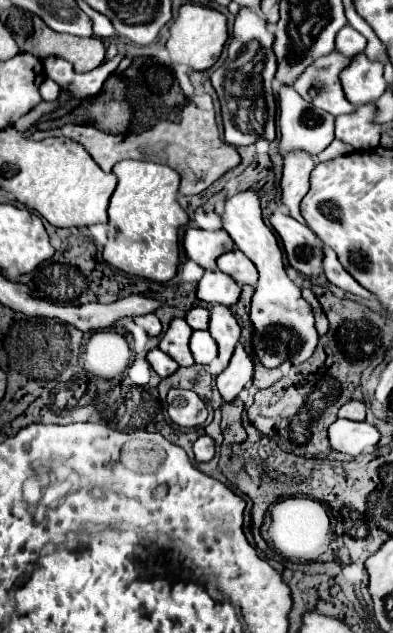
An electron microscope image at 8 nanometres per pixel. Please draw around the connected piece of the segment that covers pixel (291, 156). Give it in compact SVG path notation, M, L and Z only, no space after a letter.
M288 152L284 156L284 176L282 176L282 202L290 208L290 214L304 222L300 216L300 202L310 188L310 172L314 170L316 162L306 152Z

